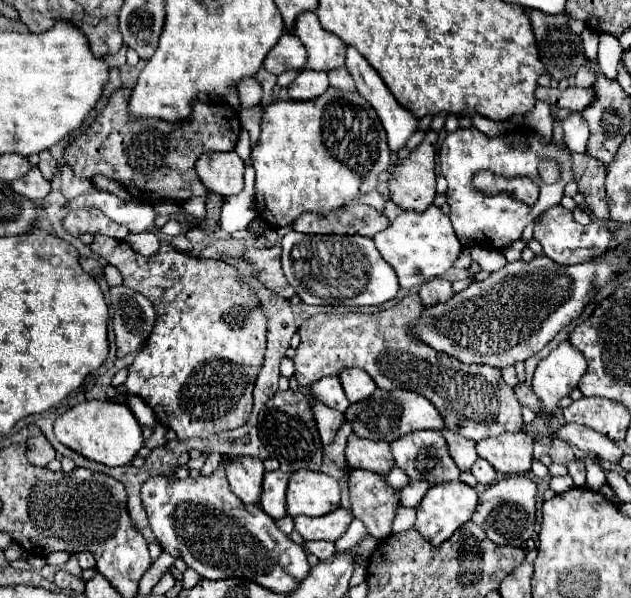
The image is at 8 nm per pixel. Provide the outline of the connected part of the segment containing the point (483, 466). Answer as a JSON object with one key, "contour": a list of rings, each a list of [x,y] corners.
{"contour":[[[478,459],[470,471],[478,479],[478,483],[482,483],[482,485],[492,485],[496,481],[496,477],[498,477],[496,469],[484,459]]]}

